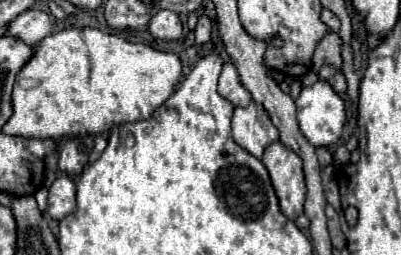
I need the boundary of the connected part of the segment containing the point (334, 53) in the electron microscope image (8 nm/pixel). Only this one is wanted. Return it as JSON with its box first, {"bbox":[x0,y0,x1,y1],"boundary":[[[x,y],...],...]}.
{"bbox":[312,33,342,73],"boundary":[[[328,33],[316,45],[316,51],[314,51],[314,57],[312,57],[312,71],[318,73],[318,69],[320,69],[322,63],[330,63],[330,65],[334,65],[338,69],[342,65],[342,57],[340,57],[340,37],[336,33]]]}

